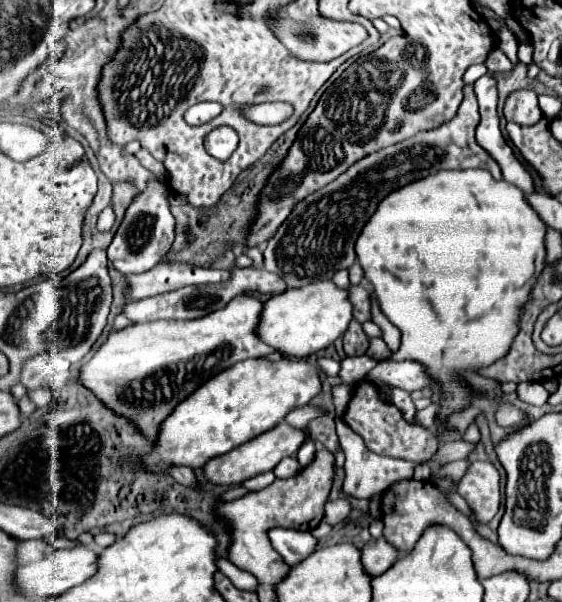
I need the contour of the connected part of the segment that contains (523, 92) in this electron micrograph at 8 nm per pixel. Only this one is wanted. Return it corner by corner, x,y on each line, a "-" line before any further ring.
520,89
506,97
504,103
504,117
506,121
518,125
534,125
540,121
540,107
536,93
532,89

